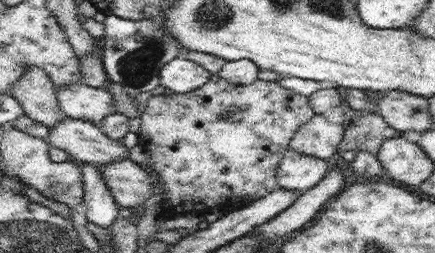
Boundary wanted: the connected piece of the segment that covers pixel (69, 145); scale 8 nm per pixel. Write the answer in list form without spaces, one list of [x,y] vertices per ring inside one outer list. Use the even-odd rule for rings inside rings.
[[[68,116],[50,130],[48,142],[72,155],[77,163],[103,166],[129,157],[121,139],[108,137],[100,125]]]

